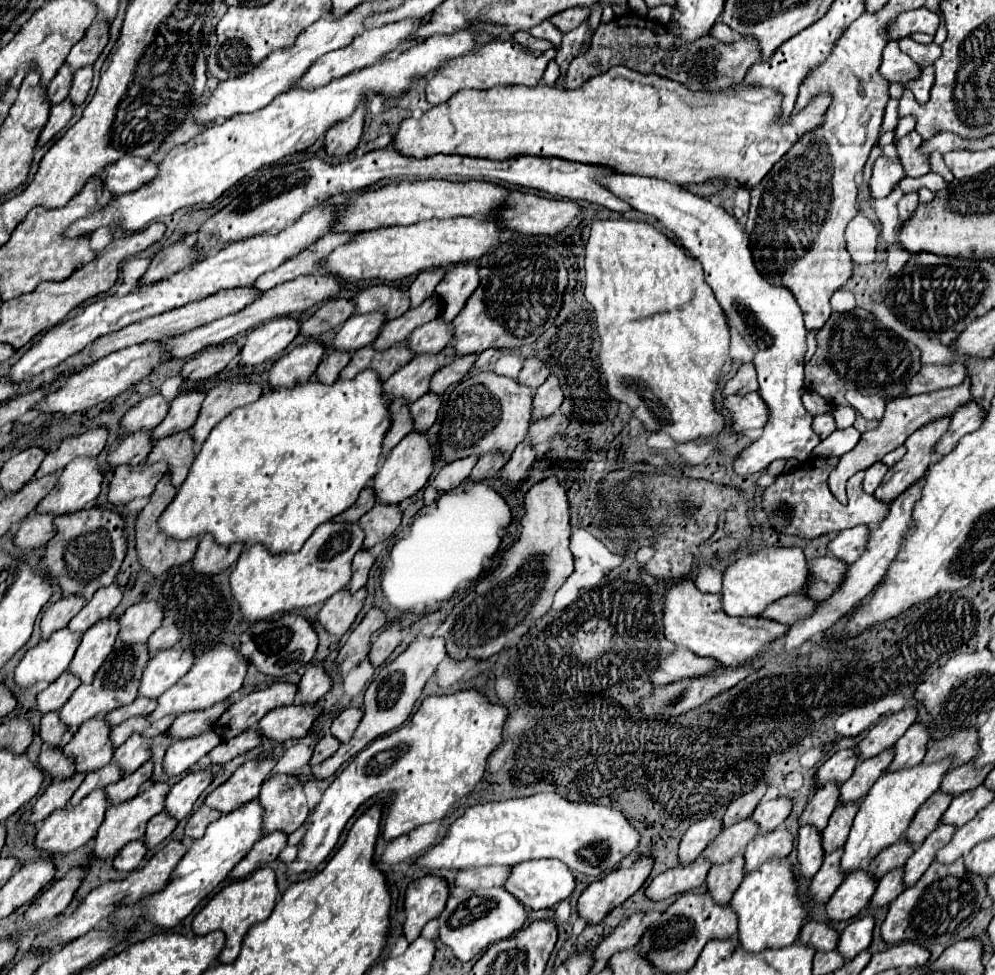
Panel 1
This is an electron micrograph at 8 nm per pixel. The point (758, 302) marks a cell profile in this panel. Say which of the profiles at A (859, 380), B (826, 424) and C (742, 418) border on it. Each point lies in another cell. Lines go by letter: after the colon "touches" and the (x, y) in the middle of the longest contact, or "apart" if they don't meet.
A: touches (804, 376)
B: touches (814, 430)
C: touches (767, 406)

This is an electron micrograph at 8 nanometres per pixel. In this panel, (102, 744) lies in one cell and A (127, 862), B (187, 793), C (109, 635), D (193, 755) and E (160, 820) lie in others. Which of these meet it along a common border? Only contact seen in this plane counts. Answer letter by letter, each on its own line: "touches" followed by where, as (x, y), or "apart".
A: apart
B: apart
C: apart
D: apart
E: apart

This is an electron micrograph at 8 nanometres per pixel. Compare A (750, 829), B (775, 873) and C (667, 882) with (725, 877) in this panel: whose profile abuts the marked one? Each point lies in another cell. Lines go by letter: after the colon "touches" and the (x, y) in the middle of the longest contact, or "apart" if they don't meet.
A: touches (727, 861)
B: touches (735, 890)
C: touches (706, 876)

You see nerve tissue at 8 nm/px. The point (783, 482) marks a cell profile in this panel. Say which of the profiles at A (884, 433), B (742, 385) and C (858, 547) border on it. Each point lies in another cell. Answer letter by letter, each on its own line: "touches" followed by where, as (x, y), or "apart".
A: touches (845, 487)
B: apart
C: touches (854, 526)

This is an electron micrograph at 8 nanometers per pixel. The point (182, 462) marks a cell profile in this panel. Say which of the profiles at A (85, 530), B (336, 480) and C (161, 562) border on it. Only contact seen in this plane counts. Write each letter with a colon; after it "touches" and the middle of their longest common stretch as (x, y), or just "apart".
A: apart
B: touches (188, 470)
C: touches (170, 481)

